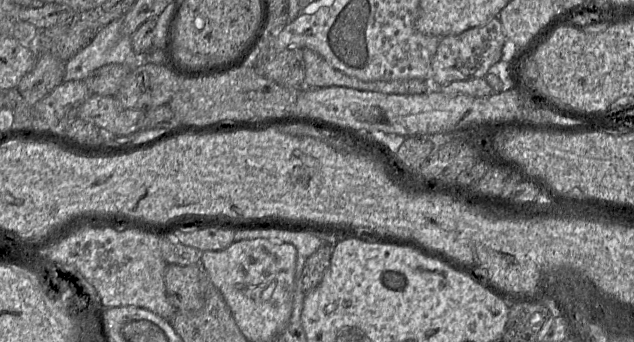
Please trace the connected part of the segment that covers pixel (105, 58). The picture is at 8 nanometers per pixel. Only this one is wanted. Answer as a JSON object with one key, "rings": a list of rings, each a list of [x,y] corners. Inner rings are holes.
{"rings":[[[123,17],[103,27],[93,40],[65,63],[64,82],[84,80],[108,64],[121,64],[135,70],[144,65],[131,44],[131,36],[122,35]]]}

